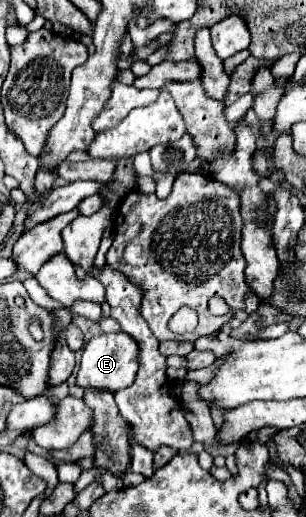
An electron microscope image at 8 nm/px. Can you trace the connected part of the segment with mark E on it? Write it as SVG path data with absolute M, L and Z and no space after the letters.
M125 332L101 334L85 344L79 364L77 384L81 388L103 388L117 392L119 388L127 388L133 384L137 376L137 368L139 368L139 344L131 336L127 336Z

